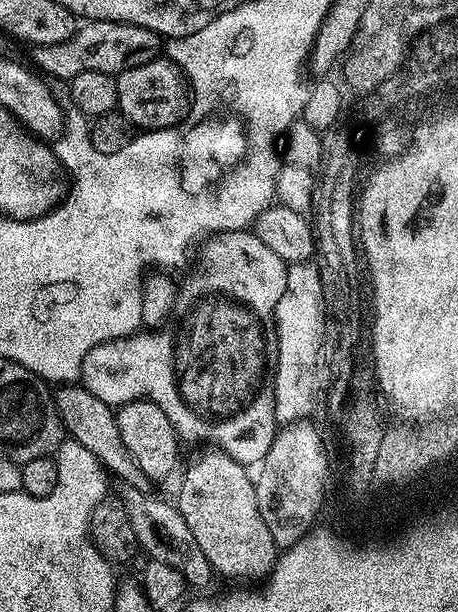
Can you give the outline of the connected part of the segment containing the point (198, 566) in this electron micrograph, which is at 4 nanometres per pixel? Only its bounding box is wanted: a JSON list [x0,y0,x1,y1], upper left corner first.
[119,485,214,587]

